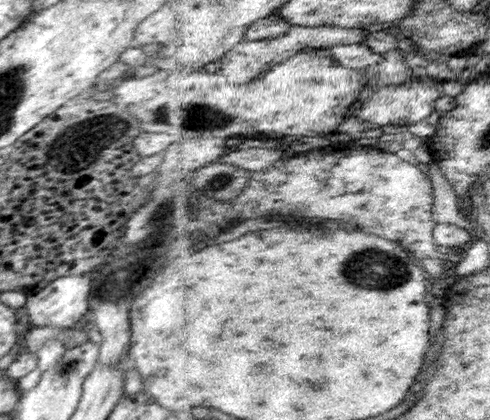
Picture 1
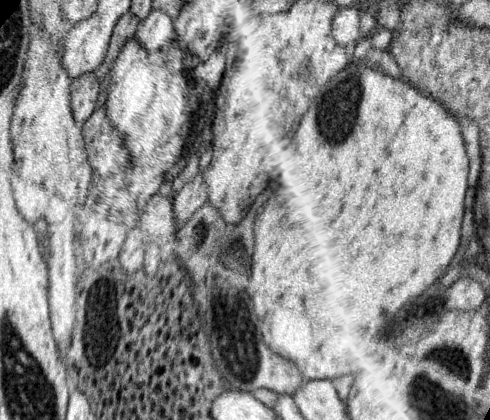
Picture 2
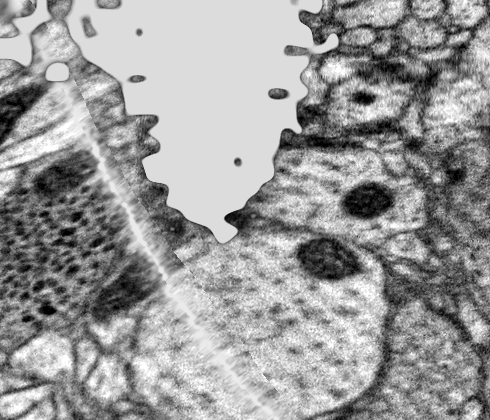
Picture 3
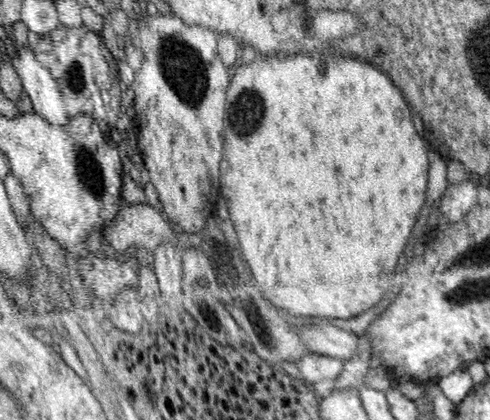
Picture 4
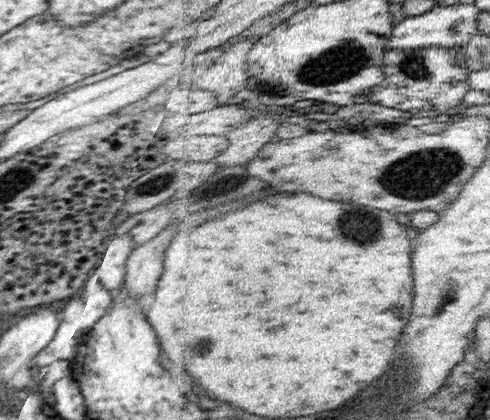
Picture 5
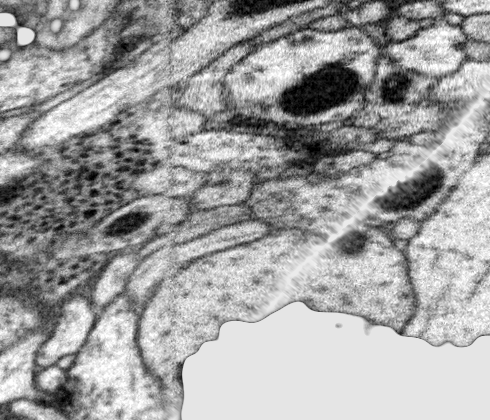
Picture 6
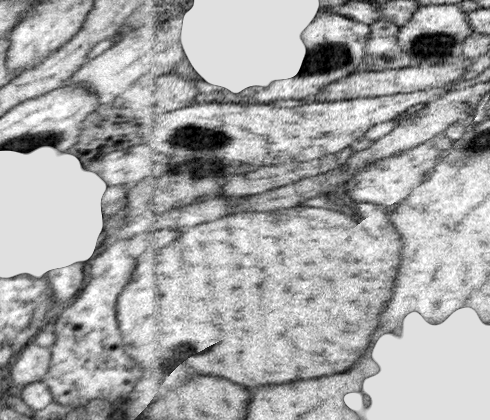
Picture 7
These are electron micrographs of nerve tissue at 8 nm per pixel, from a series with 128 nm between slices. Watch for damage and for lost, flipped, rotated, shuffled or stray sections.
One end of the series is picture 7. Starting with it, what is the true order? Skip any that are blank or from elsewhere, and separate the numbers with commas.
7, 6, 5, 4, 3, 2, 1

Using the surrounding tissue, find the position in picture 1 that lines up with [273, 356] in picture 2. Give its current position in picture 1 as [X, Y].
[134, 308]

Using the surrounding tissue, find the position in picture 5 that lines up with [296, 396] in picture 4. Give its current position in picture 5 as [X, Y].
[67, 273]

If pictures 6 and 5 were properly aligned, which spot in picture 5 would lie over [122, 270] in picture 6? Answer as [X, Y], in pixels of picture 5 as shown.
[137, 239]

